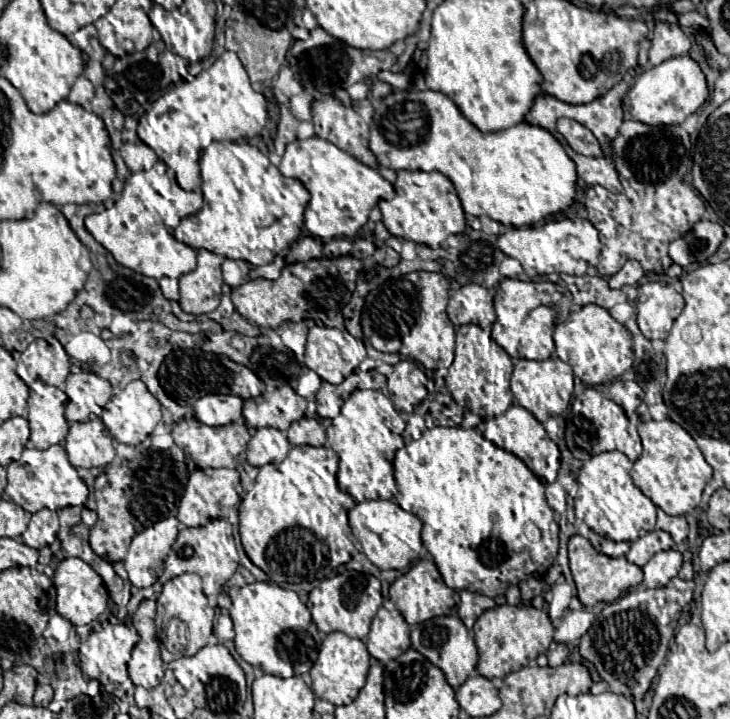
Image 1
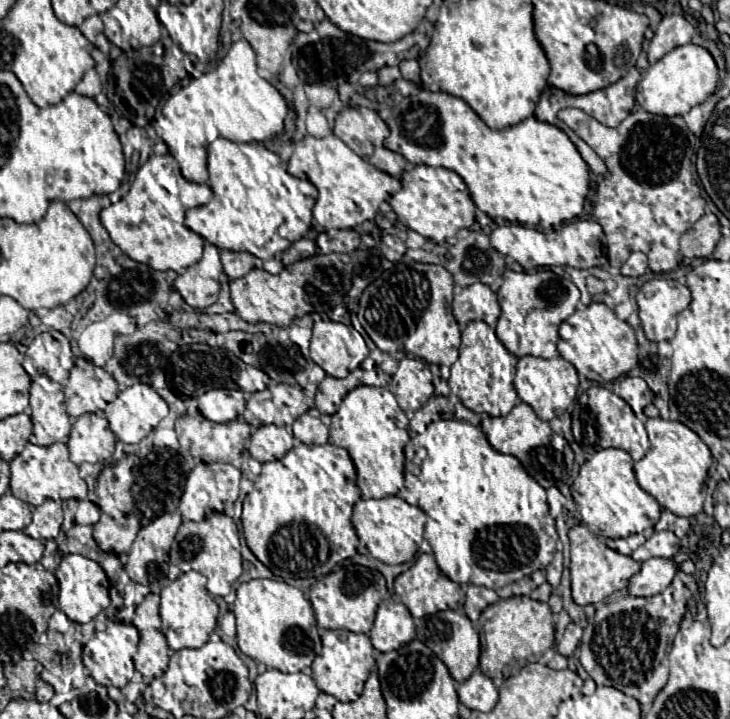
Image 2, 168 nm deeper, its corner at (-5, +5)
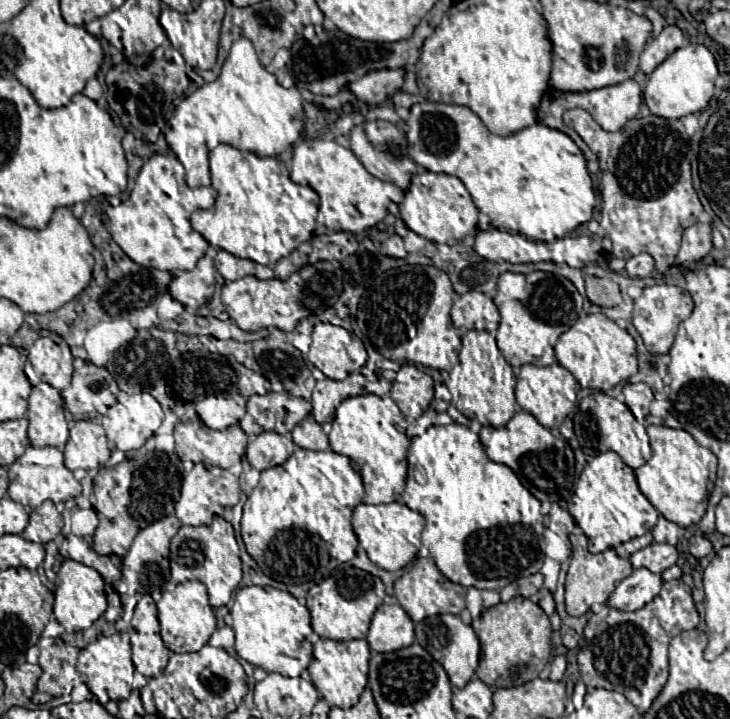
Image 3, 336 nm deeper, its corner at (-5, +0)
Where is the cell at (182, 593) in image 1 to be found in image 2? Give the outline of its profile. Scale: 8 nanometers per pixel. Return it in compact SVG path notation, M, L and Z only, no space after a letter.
M186 572L174 582L170 582L166 592L168 594L164 596L168 596L172 604L162 606L160 616L162 616L162 632L168 638L168 646L172 650L182 650L182 648L200 648L202 644L206 644L216 628L218 618L218 604L206 590L206 576L200 572Z

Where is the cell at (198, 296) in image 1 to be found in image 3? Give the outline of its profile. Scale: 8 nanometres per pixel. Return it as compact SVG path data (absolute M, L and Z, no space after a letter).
M204 255L192 271L180 271L168 285L168 293L186 307L206 305L214 293L214 261Z

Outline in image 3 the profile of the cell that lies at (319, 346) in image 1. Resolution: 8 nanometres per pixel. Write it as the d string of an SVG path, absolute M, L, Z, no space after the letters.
M330 323L314 327L308 361L326 377L342 381L348 373L359 371L367 358L363 342L353 333Z

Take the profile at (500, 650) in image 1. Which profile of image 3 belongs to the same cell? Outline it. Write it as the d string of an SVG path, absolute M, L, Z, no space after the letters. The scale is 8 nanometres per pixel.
M514 597L508 603L488 607L478 621L472 621L472 627L480 639L480 665L476 675L492 689L518 687L536 679L552 655L548 615L530 599Z

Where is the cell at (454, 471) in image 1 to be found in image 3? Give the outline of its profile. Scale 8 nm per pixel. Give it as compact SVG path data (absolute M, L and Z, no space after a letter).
M450 423L432 429L434 429L432 437L426 443L428 449L424 449L424 445L420 445L418 451L414 451L412 445L408 449L408 463L412 463L410 467L422 467L426 483L420 485L410 471L406 491L402 495L404 503L426 519L418 556L430 554L429 557L436 561L438 569L450 581L462 587L476 587L476 589L500 591L502 587L520 577L538 573L546 557L542 553L544 517L540 513L540 501L528 493L528 489L518 481L518 477L510 471L510 467L494 463L486 457L478 435L472 433L466 425Z

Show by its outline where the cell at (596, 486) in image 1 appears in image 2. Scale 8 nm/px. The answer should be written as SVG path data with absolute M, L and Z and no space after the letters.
M620 448L600 450L586 464L582 464L582 470L570 492L574 502L578 504L582 522L594 534L602 534L608 538L626 538L630 534L654 528L654 524L658 522L660 504L638 486L632 466L632 456Z

